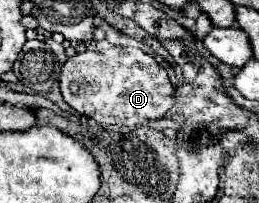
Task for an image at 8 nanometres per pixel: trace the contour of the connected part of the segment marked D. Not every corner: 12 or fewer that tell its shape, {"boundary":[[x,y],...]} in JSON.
{"boundary":[[137,47],[89,49],[59,75],[63,99],[101,125],[173,107],[165,69]]}

